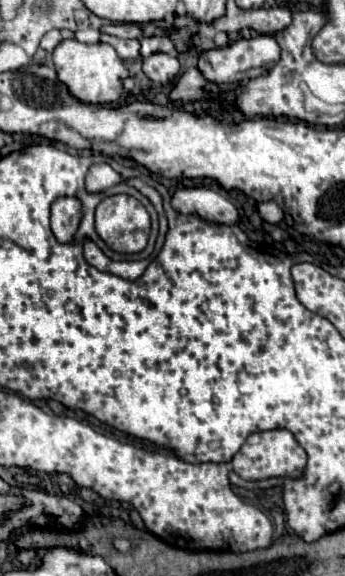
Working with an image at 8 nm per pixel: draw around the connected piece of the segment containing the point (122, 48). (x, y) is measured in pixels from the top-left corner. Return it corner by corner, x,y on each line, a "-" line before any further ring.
101,34
101,42
111,44
123,60
135,60
135,58
139,58
139,48
141,48
139,40
119,40
117,36

